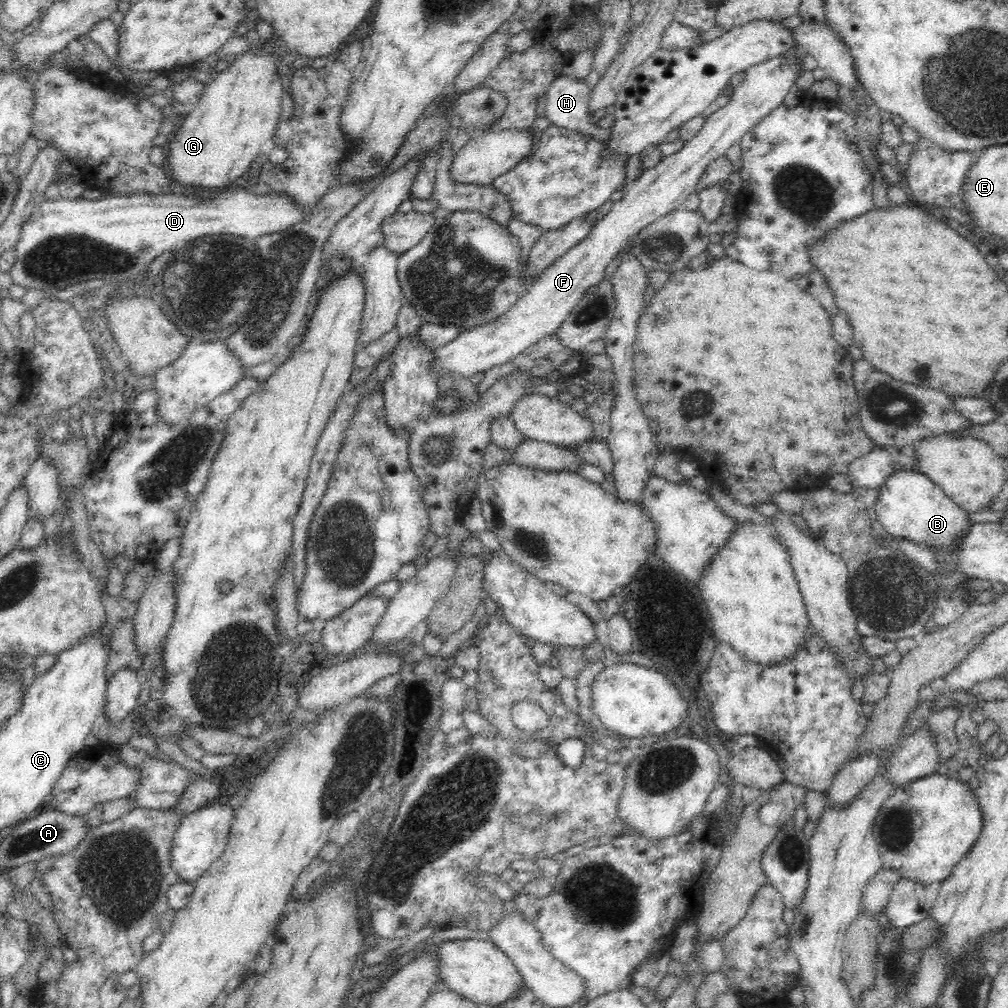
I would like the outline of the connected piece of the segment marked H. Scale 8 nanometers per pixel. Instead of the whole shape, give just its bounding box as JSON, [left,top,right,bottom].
[545,73,609,141]

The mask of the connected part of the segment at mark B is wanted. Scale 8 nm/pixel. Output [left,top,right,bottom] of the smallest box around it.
[874,466,971,552]

